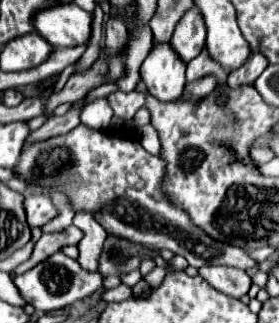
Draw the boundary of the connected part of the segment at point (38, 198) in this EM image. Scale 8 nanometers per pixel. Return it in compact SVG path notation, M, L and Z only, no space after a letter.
M27 194L25 196L25 212L27 212L27 222L29 226L43 226L47 224L47 220L55 218L55 208L51 204L51 200L47 200L47 196L43 194Z

